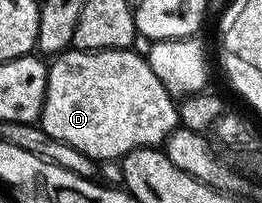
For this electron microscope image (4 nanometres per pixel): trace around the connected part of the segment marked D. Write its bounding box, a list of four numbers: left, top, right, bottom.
[41,48,180,163]

